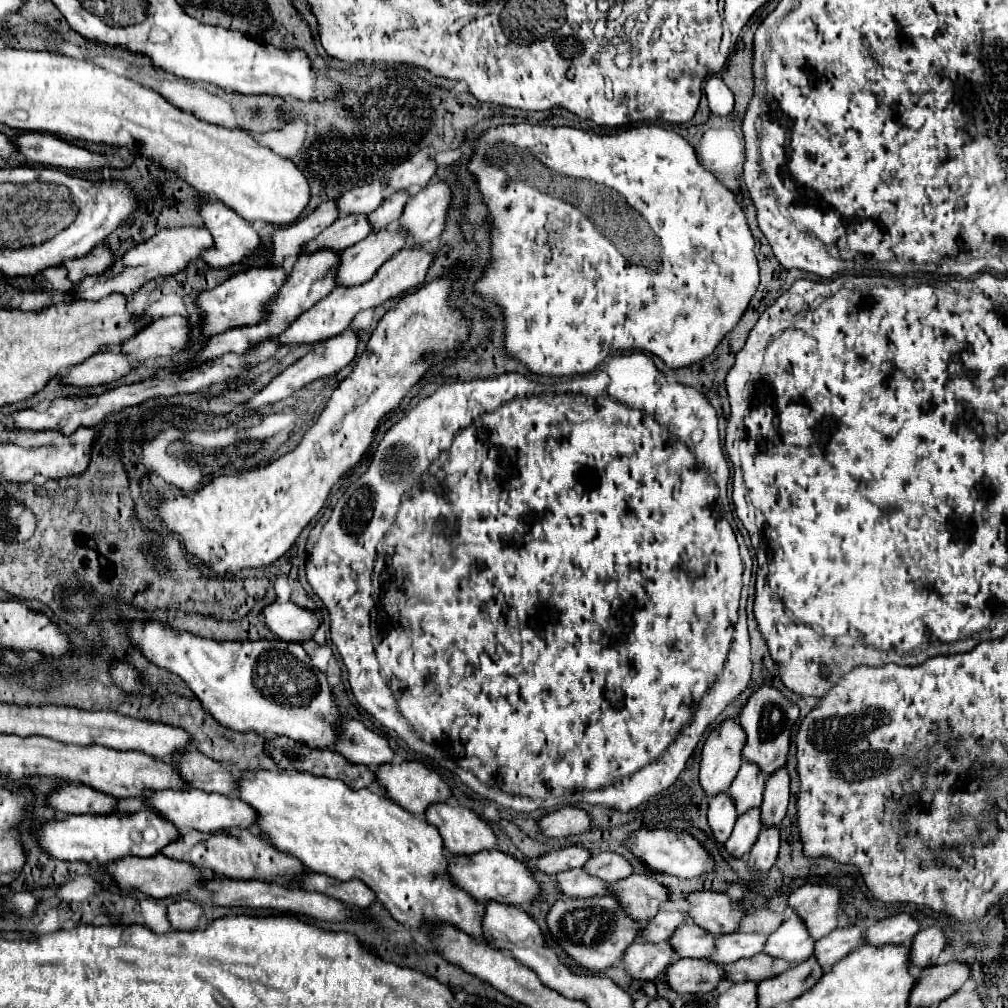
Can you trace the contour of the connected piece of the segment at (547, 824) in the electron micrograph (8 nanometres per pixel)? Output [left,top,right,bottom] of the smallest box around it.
[538,807,592,837]

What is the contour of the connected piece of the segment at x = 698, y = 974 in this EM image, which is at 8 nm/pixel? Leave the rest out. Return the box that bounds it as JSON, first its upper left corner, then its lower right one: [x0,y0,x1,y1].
[662,959,722,995]

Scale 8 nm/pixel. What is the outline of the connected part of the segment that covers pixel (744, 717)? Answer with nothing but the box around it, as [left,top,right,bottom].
[740,685,800,775]

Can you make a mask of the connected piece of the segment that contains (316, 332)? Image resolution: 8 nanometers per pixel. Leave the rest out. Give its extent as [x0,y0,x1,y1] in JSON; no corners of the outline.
[278,251,432,347]

